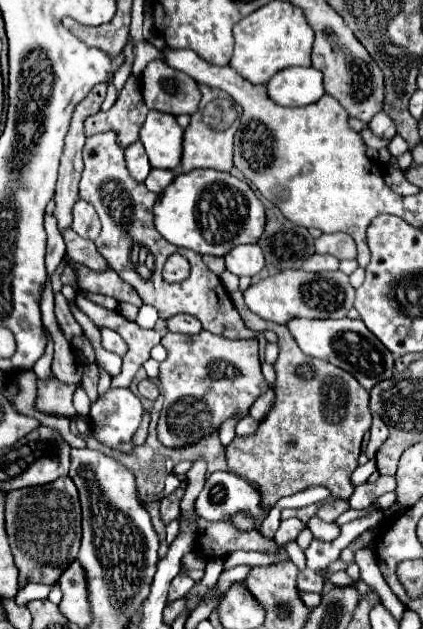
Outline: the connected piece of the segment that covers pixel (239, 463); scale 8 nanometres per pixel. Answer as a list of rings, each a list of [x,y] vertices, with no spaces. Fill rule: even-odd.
[[[239,289],[231,291],[229,297],[233,299],[245,327],[271,329],[279,337],[275,405],[259,423],[255,433],[235,437],[227,445],[229,471],[259,485],[259,493],[267,507],[273,507],[281,497],[293,495],[311,485],[323,485],[333,497],[347,501],[355,491],[351,473],[357,469],[361,441],[371,427],[369,391],[363,389],[351,373],[331,365],[329,361],[311,359],[301,353],[285,325],[265,321],[245,307]],[[289,441],[297,443],[285,451],[285,443]]]

